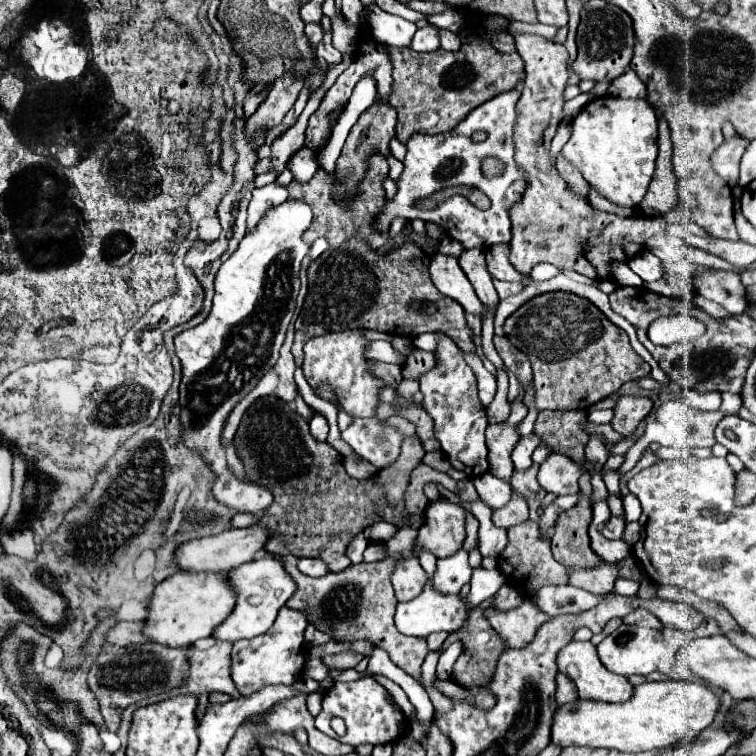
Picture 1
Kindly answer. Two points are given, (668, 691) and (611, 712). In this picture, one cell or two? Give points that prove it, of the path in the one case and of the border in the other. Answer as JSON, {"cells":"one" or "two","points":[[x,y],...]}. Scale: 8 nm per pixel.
{"cells":"one","points":[[667,690],[654,697]]}

